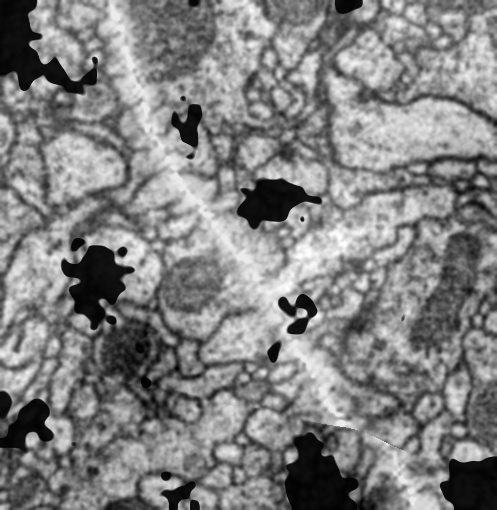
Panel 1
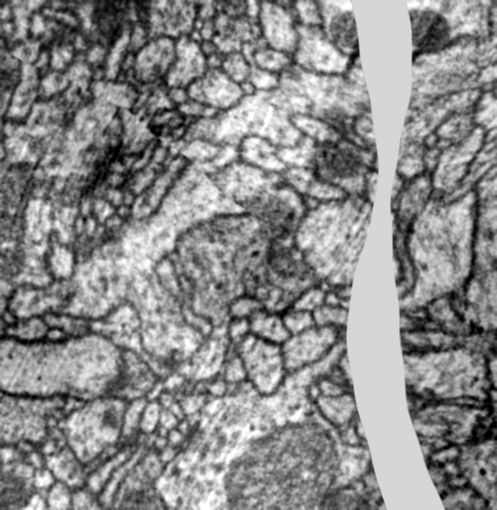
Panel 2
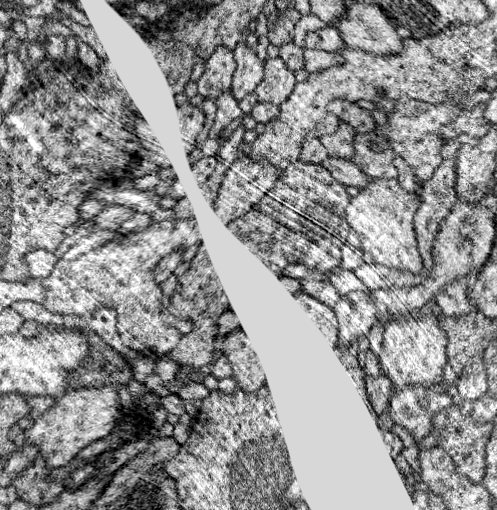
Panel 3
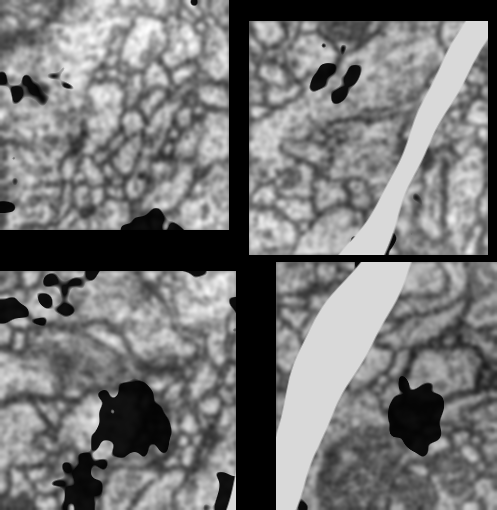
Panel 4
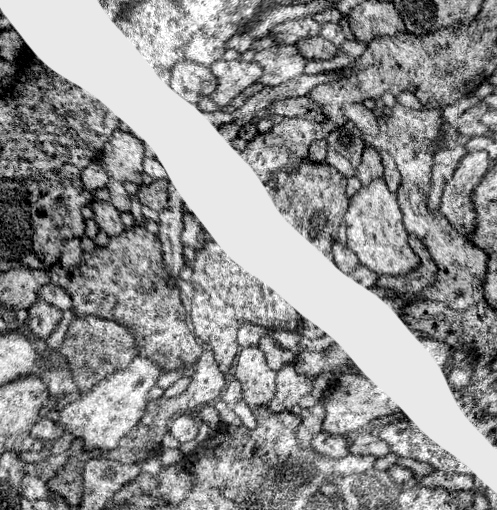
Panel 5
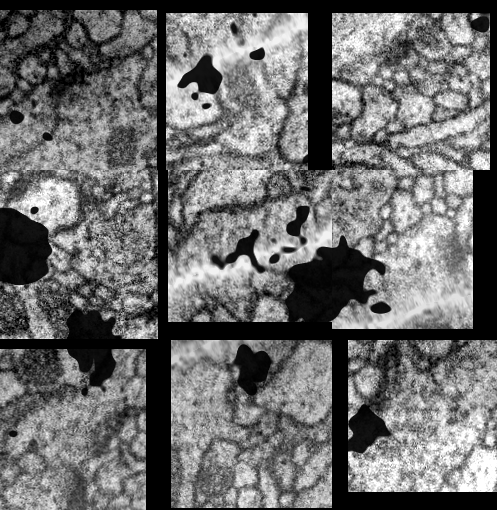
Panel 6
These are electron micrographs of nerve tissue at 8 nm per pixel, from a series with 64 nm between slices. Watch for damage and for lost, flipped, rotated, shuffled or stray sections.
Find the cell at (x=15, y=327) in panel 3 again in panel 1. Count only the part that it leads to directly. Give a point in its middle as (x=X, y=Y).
(x=446, y=170)

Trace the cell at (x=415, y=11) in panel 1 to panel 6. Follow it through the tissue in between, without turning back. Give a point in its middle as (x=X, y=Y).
(x=244, y=475)

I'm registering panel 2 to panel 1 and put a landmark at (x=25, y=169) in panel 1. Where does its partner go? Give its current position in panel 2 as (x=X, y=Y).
(x=471, y=349)

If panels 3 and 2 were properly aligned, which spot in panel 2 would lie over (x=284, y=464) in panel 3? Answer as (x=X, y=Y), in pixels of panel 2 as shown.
(x=326, y=445)

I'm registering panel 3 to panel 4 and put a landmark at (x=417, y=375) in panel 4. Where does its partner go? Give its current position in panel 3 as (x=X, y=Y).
(x=390, y=354)

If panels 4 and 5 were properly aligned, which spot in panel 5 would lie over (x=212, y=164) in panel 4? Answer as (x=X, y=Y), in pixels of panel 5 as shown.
(x=283, y=155)

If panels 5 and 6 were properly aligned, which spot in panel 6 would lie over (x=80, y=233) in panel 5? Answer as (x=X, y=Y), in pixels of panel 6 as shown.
(x=373, y=232)

